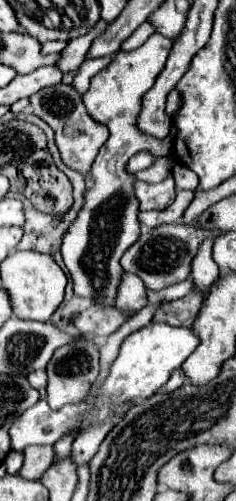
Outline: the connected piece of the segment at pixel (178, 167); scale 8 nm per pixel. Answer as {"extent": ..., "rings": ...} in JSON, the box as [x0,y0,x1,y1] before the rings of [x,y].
{"extent":[173,164,199,190],"rings":[[[175,164],[175,166],[173,166],[173,176],[175,176],[175,184],[177,184],[177,188],[195,190],[197,184],[199,184],[197,174],[195,174],[191,168],[187,168],[185,164]]]}

